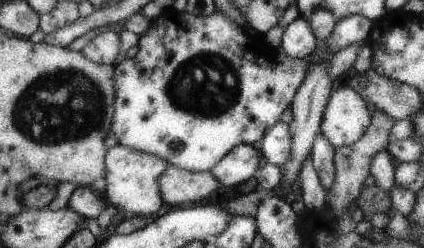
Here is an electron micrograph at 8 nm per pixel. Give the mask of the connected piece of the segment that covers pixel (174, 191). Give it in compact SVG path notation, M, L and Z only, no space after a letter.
M173 165L158 176L157 184L162 201L174 207L204 200L220 187L210 171L189 172Z

